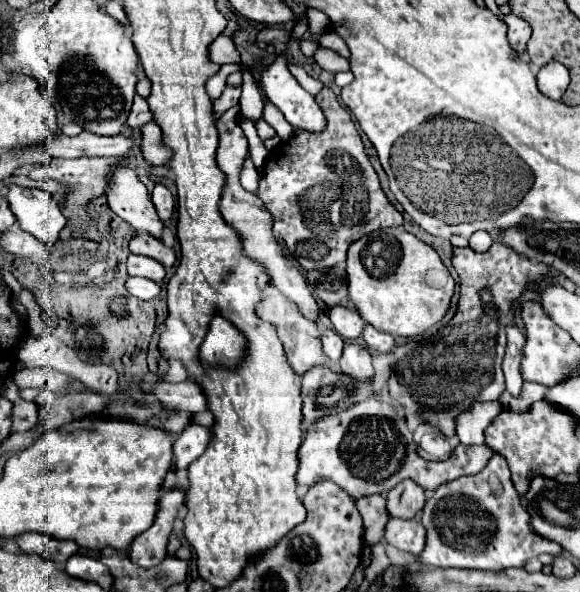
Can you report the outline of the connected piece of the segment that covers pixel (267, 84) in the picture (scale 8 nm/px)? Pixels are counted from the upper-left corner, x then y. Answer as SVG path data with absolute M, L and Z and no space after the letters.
M277 54L275 62L261 72L261 88L293 128L307 132L325 130L327 122L323 110L315 98L293 78L284 54Z

